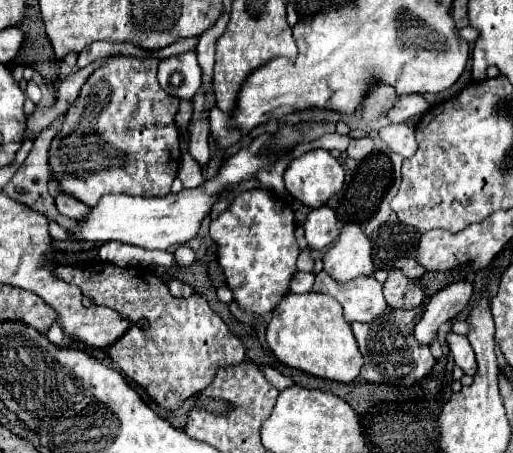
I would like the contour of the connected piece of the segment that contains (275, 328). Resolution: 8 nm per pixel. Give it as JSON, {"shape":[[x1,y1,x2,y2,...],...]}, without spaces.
{"shape":[[288,293,268,321,266,341,280,363,338,383,352,383,364,365,350,323,342,315,342,305,322,293]]}

